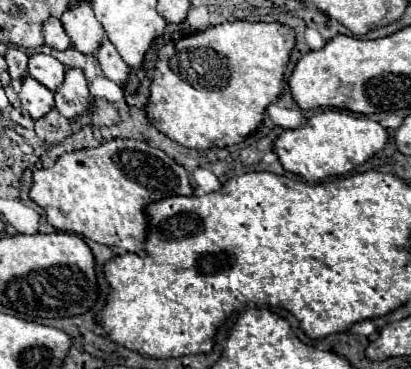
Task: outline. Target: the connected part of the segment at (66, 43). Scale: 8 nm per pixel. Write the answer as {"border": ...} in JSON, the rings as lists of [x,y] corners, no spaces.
{"border":[[[50,17],[44,21],[44,41],[58,51],[64,51],[70,47],[70,37],[66,37],[66,31],[64,31],[60,19]]]}

